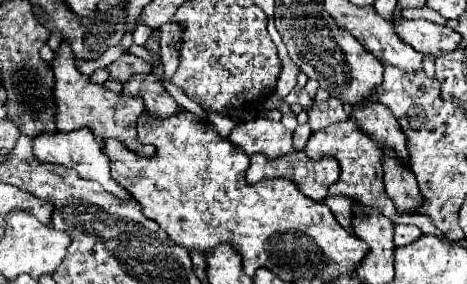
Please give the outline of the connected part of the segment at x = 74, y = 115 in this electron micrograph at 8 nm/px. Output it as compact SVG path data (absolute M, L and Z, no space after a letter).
M62 44L56 58L50 64L56 74L56 86L54 94L58 100L58 130L60 132L72 132L78 128L88 126L98 138L116 138L120 140L128 150L140 154L142 144L136 138L136 128L138 128L138 118L144 112L144 104L138 98L128 98L128 96L118 96L102 88L100 84L88 82L88 76L82 76L76 66L74 66L74 56L68 44Z

